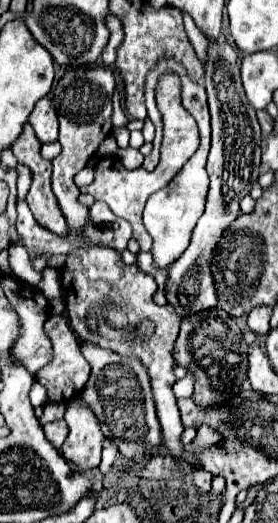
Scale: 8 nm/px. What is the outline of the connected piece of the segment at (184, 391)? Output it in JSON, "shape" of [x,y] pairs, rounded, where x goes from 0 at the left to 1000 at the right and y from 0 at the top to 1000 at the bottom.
{"shape":[[[683,711],[655,727],[633,727],[633,734],[626,734],[633,761],[683,761],[698,750],[698,730],[705,730],[705,723]]]}

